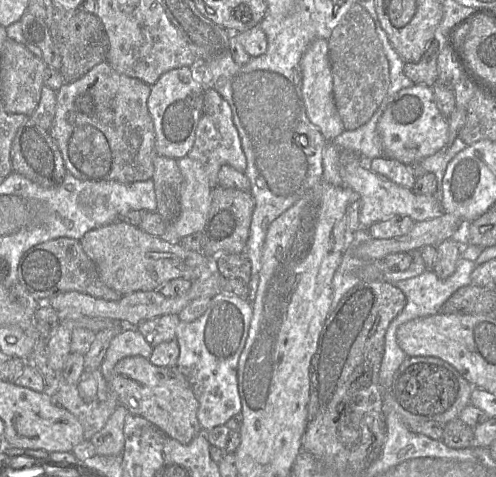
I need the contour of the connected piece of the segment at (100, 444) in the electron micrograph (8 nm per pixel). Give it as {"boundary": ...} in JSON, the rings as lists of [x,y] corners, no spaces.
{"boundary":[[[119,404],[104,427],[90,439],[96,455],[115,456],[122,454],[125,446],[124,422],[129,411]]]}

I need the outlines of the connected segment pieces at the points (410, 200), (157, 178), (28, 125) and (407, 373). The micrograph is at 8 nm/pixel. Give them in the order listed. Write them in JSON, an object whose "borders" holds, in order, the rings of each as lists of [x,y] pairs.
{"borders":[[[[351,161],[340,165],[340,176],[343,185],[349,187],[360,196],[360,228],[368,228],[372,224],[391,216],[408,216],[415,222],[430,220],[444,214],[441,202],[435,195],[417,195],[412,189],[400,186],[388,178],[372,172],[361,161]]],[[[156,154],[153,159],[154,183],[157,213],[166,224],[176,220],[180,213],[180,192],[183,177],[178,160]]],[[[30,117],[18,129],[12,142],[10,157],[12,170],[15,173],[44,188],[60,185],[67,174],[60,150],[49,131],[35,124]]],[[[407,356],[393,376],[391,395],[401,411],[416,415],[434,416],[448,410],[458,396],[459,384],[455,375],[443,366],[426,362],[424,356]]]]}

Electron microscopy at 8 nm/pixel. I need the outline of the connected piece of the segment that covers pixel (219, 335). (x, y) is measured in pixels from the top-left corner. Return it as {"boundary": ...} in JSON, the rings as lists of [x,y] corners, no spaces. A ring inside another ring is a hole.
{"boundary":[[[221,292],[212,298],[201,317],[193,322],[180,321],[176,328],[175,340],[180,348],[177,368],[198,400],[197,418],[203,431],[225,425],[232,416],[241,413],[237,367],[252,314],[252,304],[245,297]]]}

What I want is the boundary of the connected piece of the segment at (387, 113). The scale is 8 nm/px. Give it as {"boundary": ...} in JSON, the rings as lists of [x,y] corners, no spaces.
{"boundary":[[[414,84],[398,91],[383,111],[377,130],[381,138],[384,156],[405,165],[420,163],[447,146],[448,119],[439,111],[432,88]]]}

